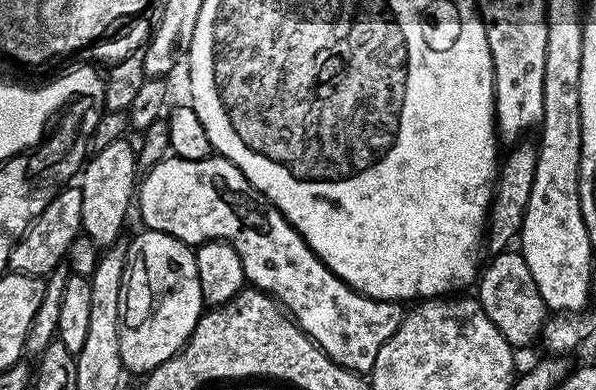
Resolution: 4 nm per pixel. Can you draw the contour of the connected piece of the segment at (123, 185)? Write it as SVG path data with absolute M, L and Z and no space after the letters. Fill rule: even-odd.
M122 138L109 143L103 149L96 151L84 163L81 169L81 180L78 185L81 190L81 222L83 232L97 246L110 246L120 239L123 232L123 223L127 220L127 211L132 211L133 201L137 196L137 148L127 138Z

